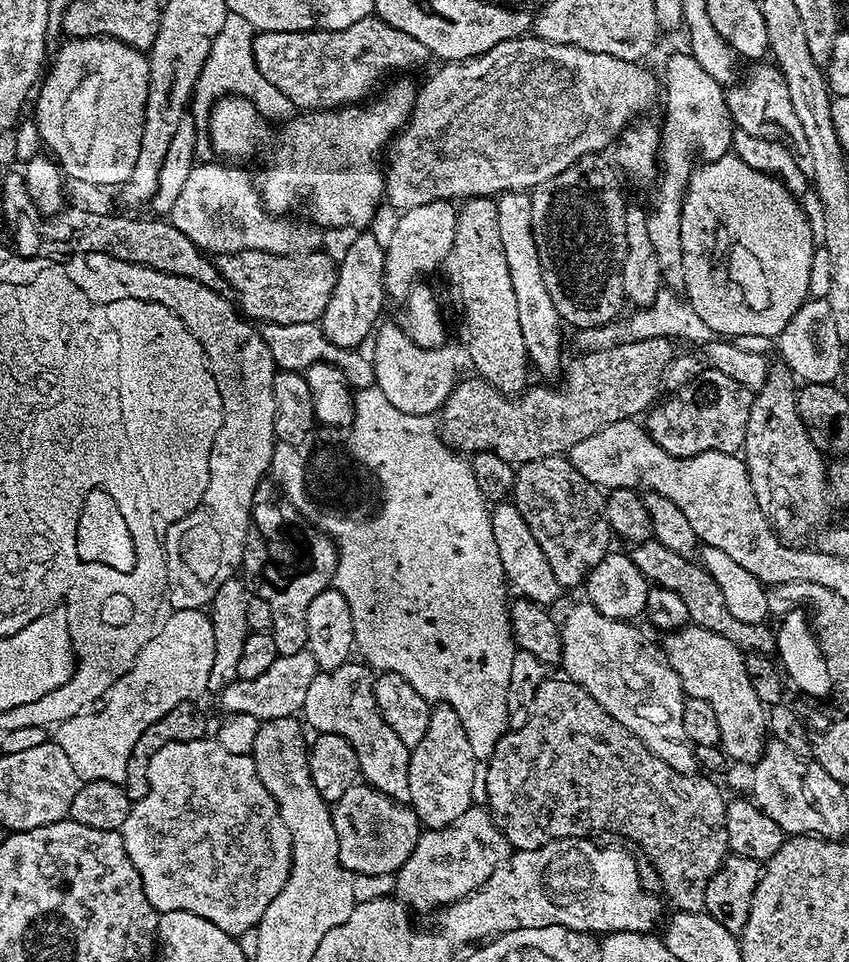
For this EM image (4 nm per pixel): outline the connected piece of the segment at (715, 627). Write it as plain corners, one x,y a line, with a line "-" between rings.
655,538
647,540
644,544
635,545
630,555
634,566
642,570
649,585
672,590
682,598
683,602
686,602
691,623
697,624
699,628
710,630
714,634
722,634
731,644
735,644
737,648
748,654
772,654
777,651
777,633
772,628
768,629
767,623
751,624
734,618
724,605
718,582
695,559
662,546

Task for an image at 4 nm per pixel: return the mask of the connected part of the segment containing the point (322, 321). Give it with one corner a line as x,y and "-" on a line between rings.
368,234
357,235
360,237
345,250
344,257
339,257
338,275
336,277
336,285
334,286
334,294
330,294
330,302
326,302
324,315
321,316
318,321
320,328
326,334
326,338
330,338
330,342
334,342
334,346
359,349
361,347
360,343
362,343
367,336
369,339
369,337
373,335
374,329
381,319
379,316
380,311
384,308
384,300
386,301
386,293
384,291
385,245
381,243
381,241
379,244
372,236
364,235

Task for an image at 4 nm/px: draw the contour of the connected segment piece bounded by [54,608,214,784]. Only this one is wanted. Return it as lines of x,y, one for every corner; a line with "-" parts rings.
177,608
169,615
163,630
140,651
132,669
122,678
118,678
118,682
114,682
102,706
55,725
54,742
62,750
62,754
70,758
70,766
74,766
81,781
105,780
123,784
134,742
138,742
138,738
142,738
144,731
154,722
158,722
162,714
174,710
174,706
199,701
199,696
208,692
210,670
213,666
214,626
211,615
199,608

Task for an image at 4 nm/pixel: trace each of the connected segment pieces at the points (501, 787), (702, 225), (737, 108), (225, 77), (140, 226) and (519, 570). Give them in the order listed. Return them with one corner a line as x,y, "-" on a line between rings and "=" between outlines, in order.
545,678
542,686
538,686
538,694
534,694
532,711
528,714
526,726
505,732
503,738
498,742
498,746
494,746
494,754
486,761
485,768
488,769
485,772
483,769
482,772
482,792
484,788
485,794
488,795
489,805
487,804
487,807
491,811
492,819
502,830
509,845
516,850
538,850
555,840
578,840
596,834
592,832
617,832
618,835
640,844
642,850
640,852
657,867
658,874
662,876
664,883
663,895
672,899
673,909
681,912
704,912
706,886
710,886
710,878
714,878
714,874
718,874
718,870
724,864
724,857
729,855
728,839
726,838
726,810
728,809
726,796
720,793
719,786
714,782
715,779
704,774
679,772
666,766
666,762
662,762
662,758
658,758
658,754
651,752
633,732
626,730
626,726
622,726
622,722
618,722
610,714
606,714
606,710
602,710
602,706
598,706
598,702
594,702
594,698
585,688
578,686
573,680
559,679
=
734,154
701,163
701,165
701,168
699,165
692,173
688,183
688,193
684,196
684,205
682,206
682,250
684,251
684,265
686,266
684,288
687,299
692,302
700,299
698,309
702,320
706,322
706,326
710,326
710,330
721,337
771,336
771,338
776,338
810,296
808,283
812,280
812,228
808,225
803,210
800,209
801,201
789,192
787,186
780,179
768,175
767,172
759,172
746,166
746,162
742,162
=
760,62
751,68
753,69
748,76
748,81
729,87
725,93
733,125
754,137
779,140
790,145
795,152
798,166
807,174
812,174
818,156
813,146
806,140
806,133
802,130
800,118
795,113
794,106
791,105
789,87
786,86
779,68
770,62
=
239,16
237,19
230,18
224,29
219,32
218,38
214,40
213,48
201,71
200,80
196,84
195,97
191,102
191,111
194,113
200,130
209,127
212,105
217,100
223,100
224,97
230,95
244,97
260,111
261,116
269,121
293,115
294,109
286,98
286,94
282,94
282,90
278,90
278,86
270,86
270,82
266,82
266,78
262,78
262,70
258,70
252,49
255,33
253,25
246,18
=
68,206
68,216
56,224
56,228
48,228
43,239
52,244
60,244
64,252
69,252
72,258
83,253
92,252
94,255
110,254
110,258
122,258
122,262
134,262
142,266
145,270
153,268
162,270
166,274
178,274
182,278
194,278
194,282
202,282
210,290
218,293
225,291
226,285
217,261
211,255
201,252
199,246
190,242
182,230
178,230
167,219
153,218
154,220
135,220
132,216
107,216
104,212
91,212
88,208
78,208
78,206
=
500,502
491,509
494,542
498,542
498,556
502,558
504,578
513,589
516,588
521,597
533,600
541,606
552,606
562,595
558,578
554,578
554,570
546,562
546,554
542,554
542,546
538,546
534,534
530,534
530,526
526,526
526,518
518,514
516,505
511,502

